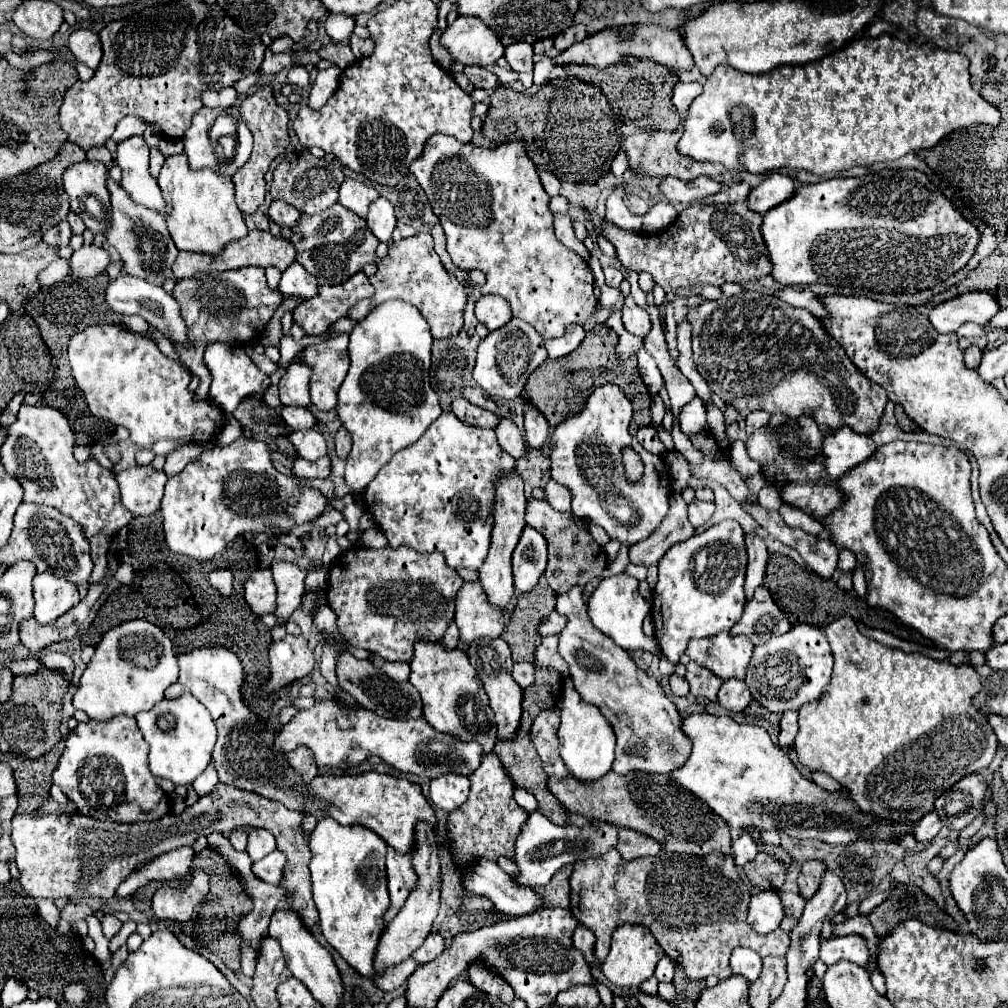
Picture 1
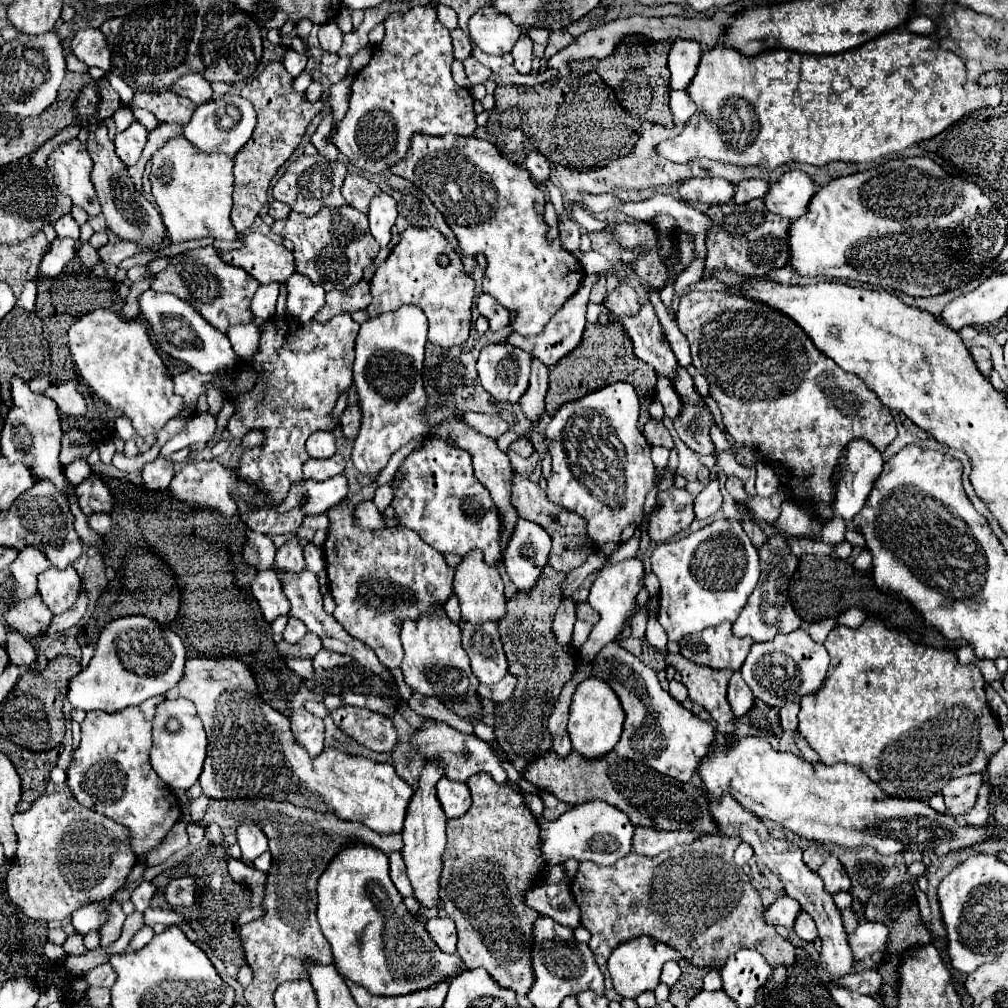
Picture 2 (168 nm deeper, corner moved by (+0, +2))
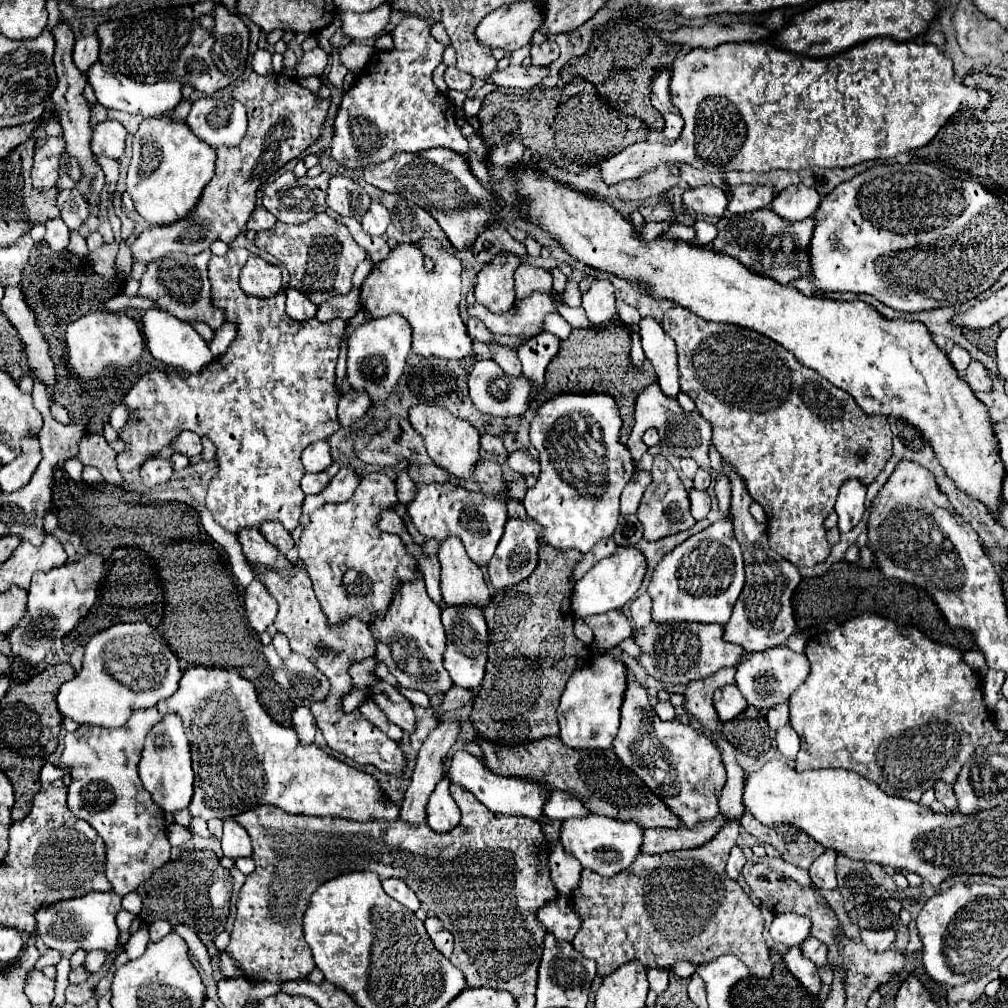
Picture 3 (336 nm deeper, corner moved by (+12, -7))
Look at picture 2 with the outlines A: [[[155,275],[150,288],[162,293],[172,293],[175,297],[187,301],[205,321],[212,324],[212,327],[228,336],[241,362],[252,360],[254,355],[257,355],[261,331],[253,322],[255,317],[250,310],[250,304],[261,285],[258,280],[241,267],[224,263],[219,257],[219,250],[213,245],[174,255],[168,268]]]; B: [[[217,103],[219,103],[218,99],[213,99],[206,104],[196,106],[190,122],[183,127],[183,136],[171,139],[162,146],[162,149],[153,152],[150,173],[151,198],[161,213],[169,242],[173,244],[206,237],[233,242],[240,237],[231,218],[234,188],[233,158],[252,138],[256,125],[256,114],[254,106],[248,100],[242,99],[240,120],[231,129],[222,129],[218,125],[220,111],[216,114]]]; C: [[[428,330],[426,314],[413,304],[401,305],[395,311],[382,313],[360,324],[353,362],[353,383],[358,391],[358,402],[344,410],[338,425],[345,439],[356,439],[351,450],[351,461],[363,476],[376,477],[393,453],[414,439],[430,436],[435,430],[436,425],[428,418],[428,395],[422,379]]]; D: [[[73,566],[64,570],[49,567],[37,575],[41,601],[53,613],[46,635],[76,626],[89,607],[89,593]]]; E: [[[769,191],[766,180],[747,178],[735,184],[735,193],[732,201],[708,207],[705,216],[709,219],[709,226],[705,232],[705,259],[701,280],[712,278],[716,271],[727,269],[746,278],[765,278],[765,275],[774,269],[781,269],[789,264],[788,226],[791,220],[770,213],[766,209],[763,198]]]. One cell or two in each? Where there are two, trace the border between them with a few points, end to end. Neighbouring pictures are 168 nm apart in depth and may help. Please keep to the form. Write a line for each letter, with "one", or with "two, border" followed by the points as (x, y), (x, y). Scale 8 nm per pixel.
A: two, border (253, 322), (232, 325), (225, 333)
B: two, border (182, 136), (200, 150), (208, 153), (222, 152), (232, 158)
C: two, border (357, 404), (360, 412), (360, 426), (356, 437)
D: two, border (82, 585), (71, 606), (53, 616)
E: two, border (762, 198), (751, 198), (743, 203), (732, 201)

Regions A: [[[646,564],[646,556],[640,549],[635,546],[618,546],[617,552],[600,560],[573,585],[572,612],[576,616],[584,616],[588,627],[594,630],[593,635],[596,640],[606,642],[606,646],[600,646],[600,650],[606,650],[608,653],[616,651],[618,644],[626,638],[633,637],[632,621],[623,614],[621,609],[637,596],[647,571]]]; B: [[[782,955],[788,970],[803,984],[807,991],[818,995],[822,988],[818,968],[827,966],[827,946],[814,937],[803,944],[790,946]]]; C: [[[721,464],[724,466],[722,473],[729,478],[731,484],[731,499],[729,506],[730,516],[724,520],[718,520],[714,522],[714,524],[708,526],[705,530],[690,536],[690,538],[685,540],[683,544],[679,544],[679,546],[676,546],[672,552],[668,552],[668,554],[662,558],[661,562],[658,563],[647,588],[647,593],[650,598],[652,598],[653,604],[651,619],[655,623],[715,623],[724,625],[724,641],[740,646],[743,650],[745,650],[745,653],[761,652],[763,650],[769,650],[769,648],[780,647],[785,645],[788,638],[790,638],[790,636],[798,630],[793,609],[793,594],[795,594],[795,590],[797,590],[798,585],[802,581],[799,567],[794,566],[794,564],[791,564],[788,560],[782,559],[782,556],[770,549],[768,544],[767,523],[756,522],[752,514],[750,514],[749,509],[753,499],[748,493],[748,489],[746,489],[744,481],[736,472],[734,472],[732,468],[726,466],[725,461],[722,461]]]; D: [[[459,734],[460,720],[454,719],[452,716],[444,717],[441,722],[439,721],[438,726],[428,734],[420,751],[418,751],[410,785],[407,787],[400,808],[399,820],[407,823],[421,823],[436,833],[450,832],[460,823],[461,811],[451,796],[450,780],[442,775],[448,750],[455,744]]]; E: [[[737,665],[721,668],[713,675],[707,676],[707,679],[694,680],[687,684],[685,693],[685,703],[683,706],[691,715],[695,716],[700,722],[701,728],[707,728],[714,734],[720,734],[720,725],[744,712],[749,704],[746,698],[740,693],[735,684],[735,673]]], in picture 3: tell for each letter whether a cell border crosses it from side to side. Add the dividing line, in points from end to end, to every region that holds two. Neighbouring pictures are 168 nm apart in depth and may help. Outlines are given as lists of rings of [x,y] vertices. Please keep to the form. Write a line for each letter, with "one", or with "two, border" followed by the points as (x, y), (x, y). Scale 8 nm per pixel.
A: two, border (620, 609), (609, 609), (603, 613), (587, 614), (584, 616)
B: two, border (799, 945), (801, 951), (817, 968)
C: two, border (729, 518), (734, 537), (742, 551), (744, 576), (741, 591), (725, 625)
D: two, border (445, 777), (433, 788), (427, 798), (424, 824)
E: two, border (734, 683), (720, 686), (712, 695), (713, 708), (722, 723)

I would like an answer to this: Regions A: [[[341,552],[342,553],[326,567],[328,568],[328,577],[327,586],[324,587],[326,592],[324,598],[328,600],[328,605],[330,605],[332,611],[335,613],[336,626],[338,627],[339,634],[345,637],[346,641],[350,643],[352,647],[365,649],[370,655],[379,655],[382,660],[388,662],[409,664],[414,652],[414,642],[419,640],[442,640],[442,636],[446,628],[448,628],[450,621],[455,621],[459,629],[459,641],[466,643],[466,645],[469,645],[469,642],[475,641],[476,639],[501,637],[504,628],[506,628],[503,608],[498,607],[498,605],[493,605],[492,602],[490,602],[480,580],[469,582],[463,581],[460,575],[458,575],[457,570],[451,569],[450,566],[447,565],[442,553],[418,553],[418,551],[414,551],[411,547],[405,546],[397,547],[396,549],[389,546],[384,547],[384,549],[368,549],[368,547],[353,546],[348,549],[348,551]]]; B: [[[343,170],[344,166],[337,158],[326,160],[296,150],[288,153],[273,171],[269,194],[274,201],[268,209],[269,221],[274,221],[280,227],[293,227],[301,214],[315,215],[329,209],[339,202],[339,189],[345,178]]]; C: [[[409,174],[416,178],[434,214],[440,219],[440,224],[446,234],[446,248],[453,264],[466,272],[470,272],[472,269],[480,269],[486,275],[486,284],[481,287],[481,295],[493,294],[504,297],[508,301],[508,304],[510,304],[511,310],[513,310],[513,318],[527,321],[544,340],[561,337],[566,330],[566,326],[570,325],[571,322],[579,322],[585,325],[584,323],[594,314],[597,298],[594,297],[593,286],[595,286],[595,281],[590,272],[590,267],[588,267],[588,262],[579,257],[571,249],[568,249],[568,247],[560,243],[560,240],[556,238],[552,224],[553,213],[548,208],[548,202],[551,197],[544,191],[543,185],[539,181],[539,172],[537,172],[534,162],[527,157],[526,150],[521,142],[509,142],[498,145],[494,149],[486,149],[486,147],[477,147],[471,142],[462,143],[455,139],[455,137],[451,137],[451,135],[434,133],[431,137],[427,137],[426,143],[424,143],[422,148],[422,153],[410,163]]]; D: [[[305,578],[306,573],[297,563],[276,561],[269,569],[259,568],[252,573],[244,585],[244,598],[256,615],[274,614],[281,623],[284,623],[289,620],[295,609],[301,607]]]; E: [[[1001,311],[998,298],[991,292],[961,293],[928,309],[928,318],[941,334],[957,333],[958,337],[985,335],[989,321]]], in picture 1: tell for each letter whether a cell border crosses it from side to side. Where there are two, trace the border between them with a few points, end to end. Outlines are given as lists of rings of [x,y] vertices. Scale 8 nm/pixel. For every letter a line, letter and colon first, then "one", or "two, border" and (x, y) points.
A: two, border (465, 582), (455, 594), (453, 620)
B: two, border (274, 200), (284, 200), (301, 213)
C: one
D: two, border (269, 568), (276, 587), (274, 613)
E: two, border (986, 327), (982, 324), (966, 321), (954, 331)

